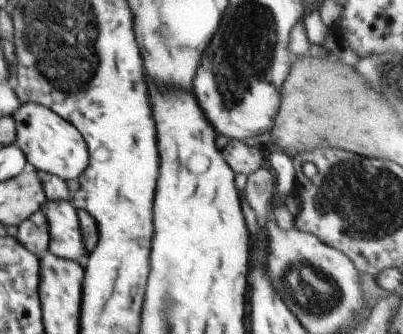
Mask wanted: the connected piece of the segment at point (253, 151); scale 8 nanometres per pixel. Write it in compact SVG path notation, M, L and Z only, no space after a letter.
M240 139L228 140L222 154L228 166L232 166L234 173L242 173L247 177L261 169L266 162L266 153L262 148L249 147Z

